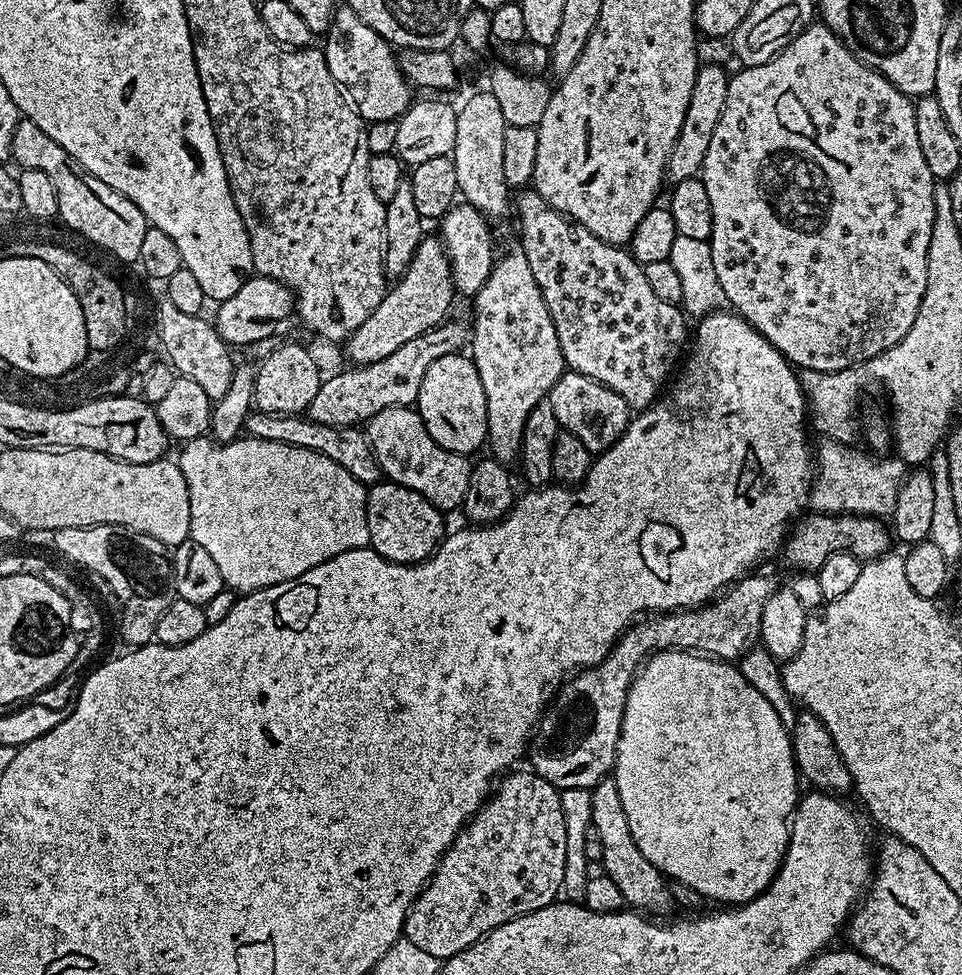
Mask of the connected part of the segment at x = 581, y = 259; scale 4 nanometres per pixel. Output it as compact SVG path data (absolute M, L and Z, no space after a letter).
M530 186L519 189L514 196L514 210L520 214L518 243L526 254L534 280L543 291L543 300L558 334L564 363L571 370L586 374L626 399L629 409L651 407L659 390L675 366L690 330L683 309L663 302L651 289L643 265L620 246L610 245L590 233L581 224L571 221L552 208Z

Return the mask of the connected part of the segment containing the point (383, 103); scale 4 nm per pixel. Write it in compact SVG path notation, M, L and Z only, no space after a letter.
M347 6L337 7L332 23L328 26L326 39L328 41L322 44L326 66L330 66L330 74L346 93L357 114L365 122L399 120L409 104L413 103L414 95L400 70L400 61L393 45L370 30L370 26L366 26L362 18L358 18L358 14L354 14L354 10Z

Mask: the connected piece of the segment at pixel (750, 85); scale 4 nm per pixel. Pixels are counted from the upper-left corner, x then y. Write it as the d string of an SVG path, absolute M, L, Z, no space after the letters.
M822 22L809 24L805 32L798 34L798 38L794 38L794 42L790 42L790 46L786 46L777 56L770 58L762 66L741 67L739 71L740 73L737 76L733 75L728 81L726 107L722 109L722 118L718 118L718 126L714 126L714 138L710 138L710 150L706 150L706 162L702 169L706 194L710 194L710 210L714 214L710 243L714 254L714 270L718 274L718 282L722 282L722 290L726 294L728 304L751 328L757 328L786 357L789 364L797 369L809 368L819 372L837 372L838 370L862 366L868 360L873 360L875 356L881 356L883 352L890 350L898 342L902 342L902 338L906 338L906 334L910 334L910 326L914 326L914 318L918 318L918 306L922 306L922 294L926 294L926 262L930 254L930 230L934 230L934 214L936 213L934 190L938 187L938 182L930 174L930 169L926 167L922 145L918 143L918 130L914 127L915 103L896 89L881 72L867 68L856 57L856 53L851 52Z

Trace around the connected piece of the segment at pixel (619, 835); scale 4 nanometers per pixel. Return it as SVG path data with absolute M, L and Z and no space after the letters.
M605 778L599 780L590 791L592 794L590 798L591 828L598 830L598 835L602 837L602 858L599 863L604 867L602 868L603 875L608 876L610 882L615 882L629 909L640 914L666 911L672 904L672 892L668 889L670 887L669 881L663 872L658 871L652 865L650 858L646 858L646 854L642 854L642 850L638 850L638 846L634 846L634 834L630 834L630 822L626 822L626 809L622 807L622 798L618 794L618 782L615 778Z

